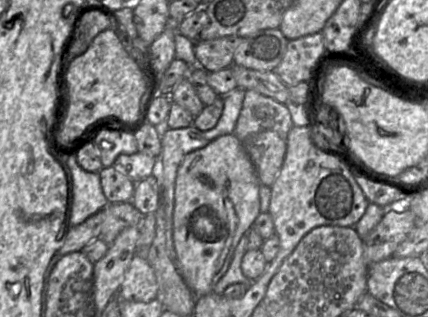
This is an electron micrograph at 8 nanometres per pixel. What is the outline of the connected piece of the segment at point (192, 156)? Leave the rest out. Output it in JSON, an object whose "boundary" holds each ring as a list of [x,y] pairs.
{"boundary":[[[234,133],[219,136],[183,158],[175,180],[173,242],[176,267],[195,297],[213,292],[214,286],[228,270],[240,239],[261,213],[260,185],[255,167]]]}

